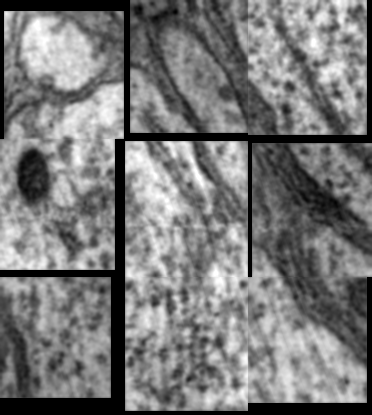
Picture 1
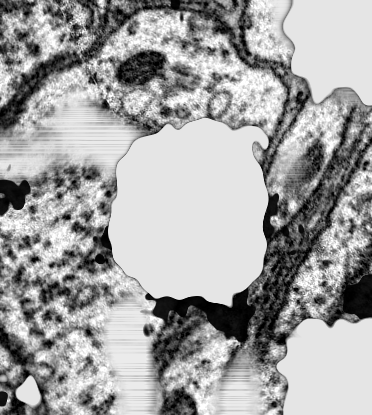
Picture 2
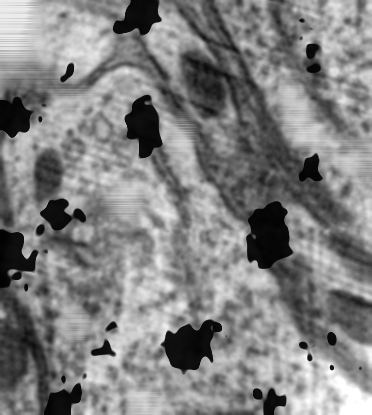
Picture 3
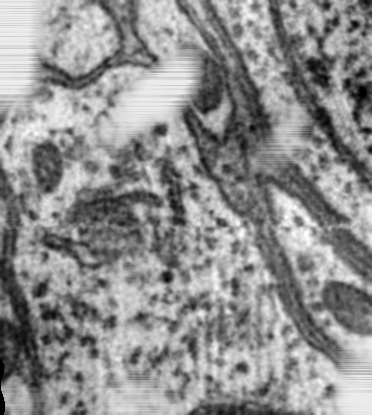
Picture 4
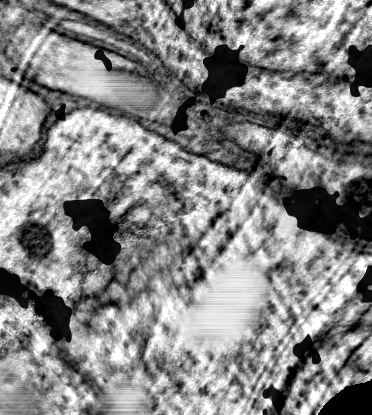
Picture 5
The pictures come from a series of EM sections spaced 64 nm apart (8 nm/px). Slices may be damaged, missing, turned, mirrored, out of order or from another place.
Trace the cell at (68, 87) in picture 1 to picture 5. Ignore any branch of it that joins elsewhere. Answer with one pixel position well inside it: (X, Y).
(0, 114)

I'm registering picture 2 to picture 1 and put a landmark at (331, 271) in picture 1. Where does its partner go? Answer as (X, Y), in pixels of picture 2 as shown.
(192, 368)

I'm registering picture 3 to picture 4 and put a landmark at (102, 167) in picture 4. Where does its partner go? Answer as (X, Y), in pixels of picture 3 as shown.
(98, 165)

